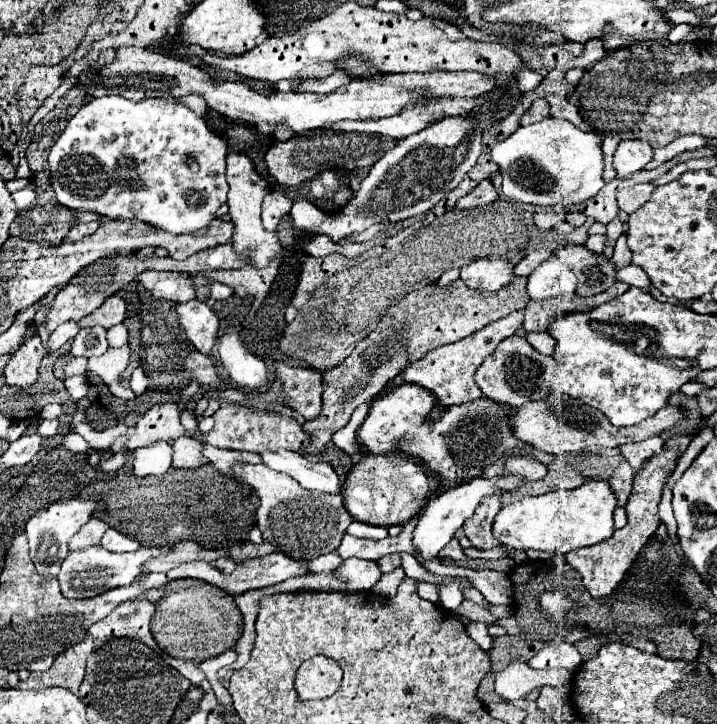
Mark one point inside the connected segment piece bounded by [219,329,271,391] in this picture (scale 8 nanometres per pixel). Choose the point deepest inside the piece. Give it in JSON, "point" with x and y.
{"point":[249,372]}

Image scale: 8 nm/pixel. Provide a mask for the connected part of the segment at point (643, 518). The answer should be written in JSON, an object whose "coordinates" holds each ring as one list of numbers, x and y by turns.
{"coordinates":[[663,449,661,455,649,459,645,463,645,469,639,475,635,475,635,481,633,481,633,497,629,497,629,503,625,507,627,509,627,525,623,529,617,529,601,545,583,547,583,549,575,549,575,551,567,553,567,563,581,573,583,583,593,597,605,597,621,583,621,579,627,575,633,561,637,559,641,547,657,531,657,527,661,523,659,513,657,513,657,505,661,499,663,483,667,481,669,473,675,469,675,465,677,465,677,453,671,449]]}

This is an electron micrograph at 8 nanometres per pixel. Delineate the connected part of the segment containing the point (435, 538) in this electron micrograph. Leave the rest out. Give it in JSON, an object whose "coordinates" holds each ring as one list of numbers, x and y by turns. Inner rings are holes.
{"coordinates":[[493,477,493,479,473,479,473,481,463,483,463,485,455,487,455,489,449,489,449,491,443,491,443,493,435,493,435,495,427,501,423,513,419,515,419,523,417,523,415,529,413,529,413,539,411,539,411,541,413,541,413,547,419,551,419,555,423,557,423,561,433,561,433,559,437,559,439,551,453,539,455,531,463,525,463,521,465,521,469,515,473,515,473,511,477,509,479,501,481,501,485,495,493,493,495,489,501,489,501,491,507,493,507,491,513,491,513,489,517,489,517,487,521,487,521,485,525,485,525,481,521,481,521,479,517,479,517,477,503,477,503,479]]}

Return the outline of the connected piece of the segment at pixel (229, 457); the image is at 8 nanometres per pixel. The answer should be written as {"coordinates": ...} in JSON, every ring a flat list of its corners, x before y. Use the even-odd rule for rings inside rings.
{"coordinates":[[203,445,203,455,213,463,213,467,229,477,229,479,235,479,235,473,233,473,233,465,235,463,259,463,261,461,261,455,255,455,255,453,245,453,245,451,231,451,231,449,217,449,213,445]]}

